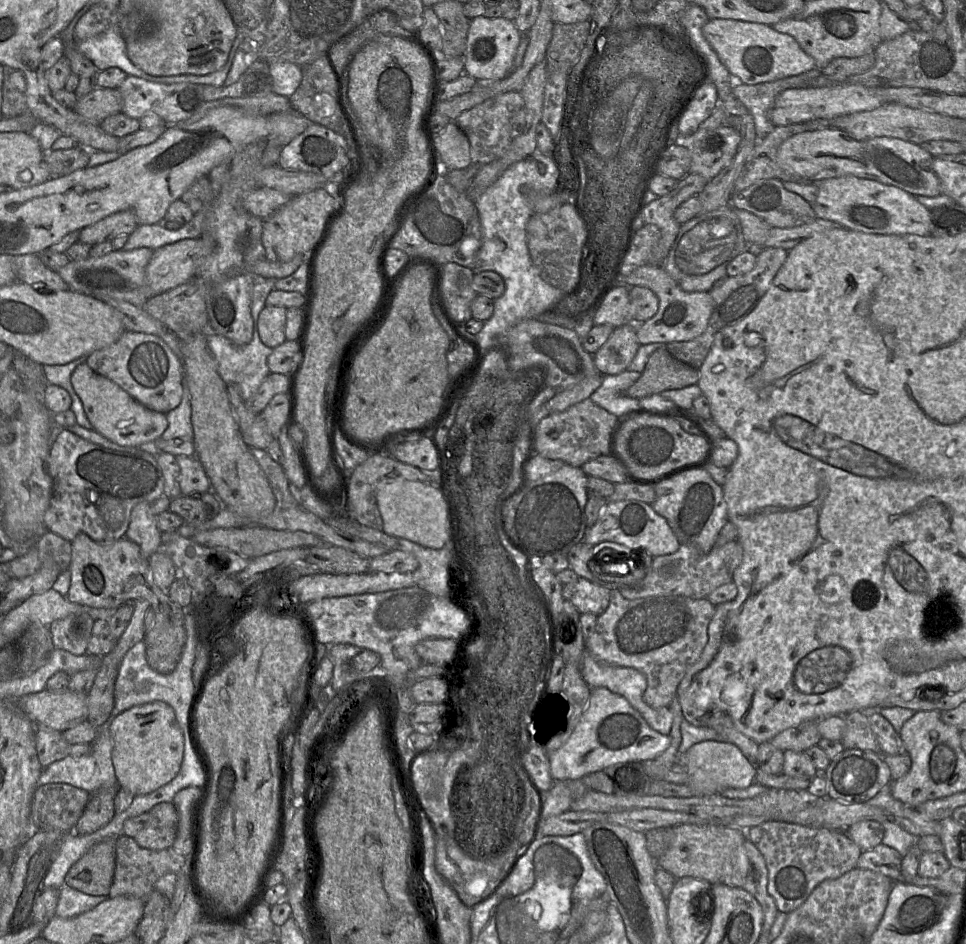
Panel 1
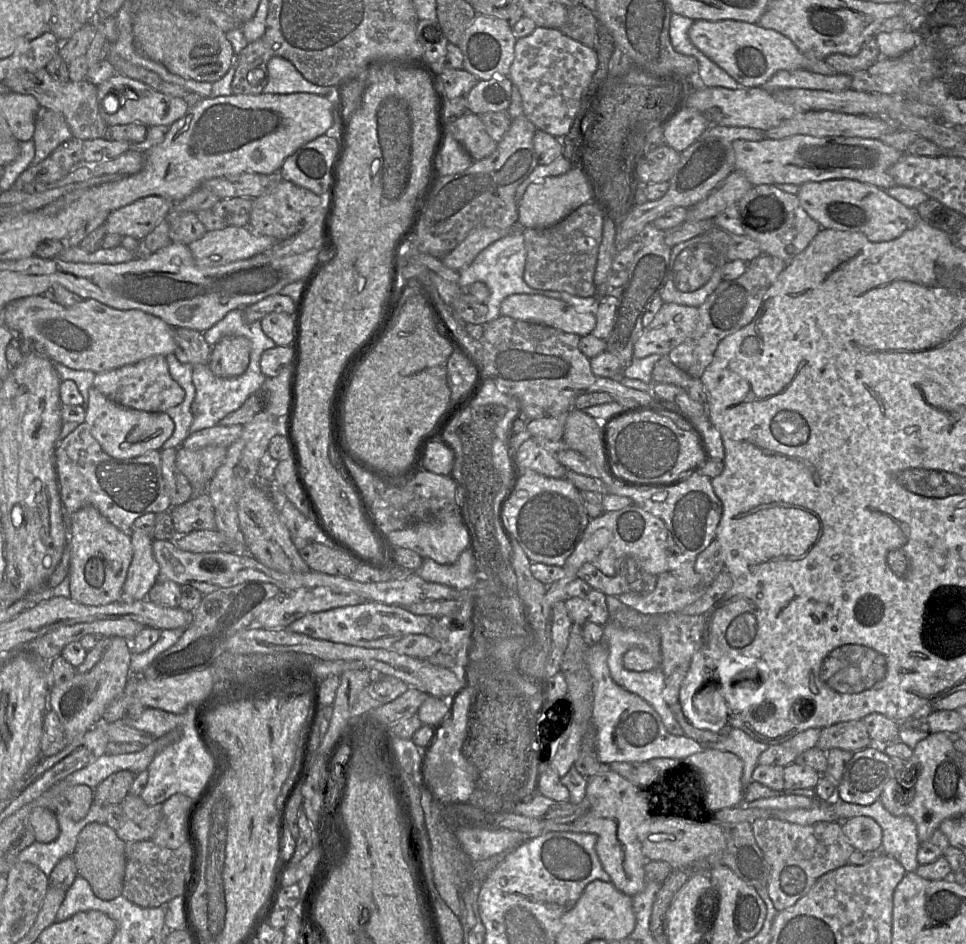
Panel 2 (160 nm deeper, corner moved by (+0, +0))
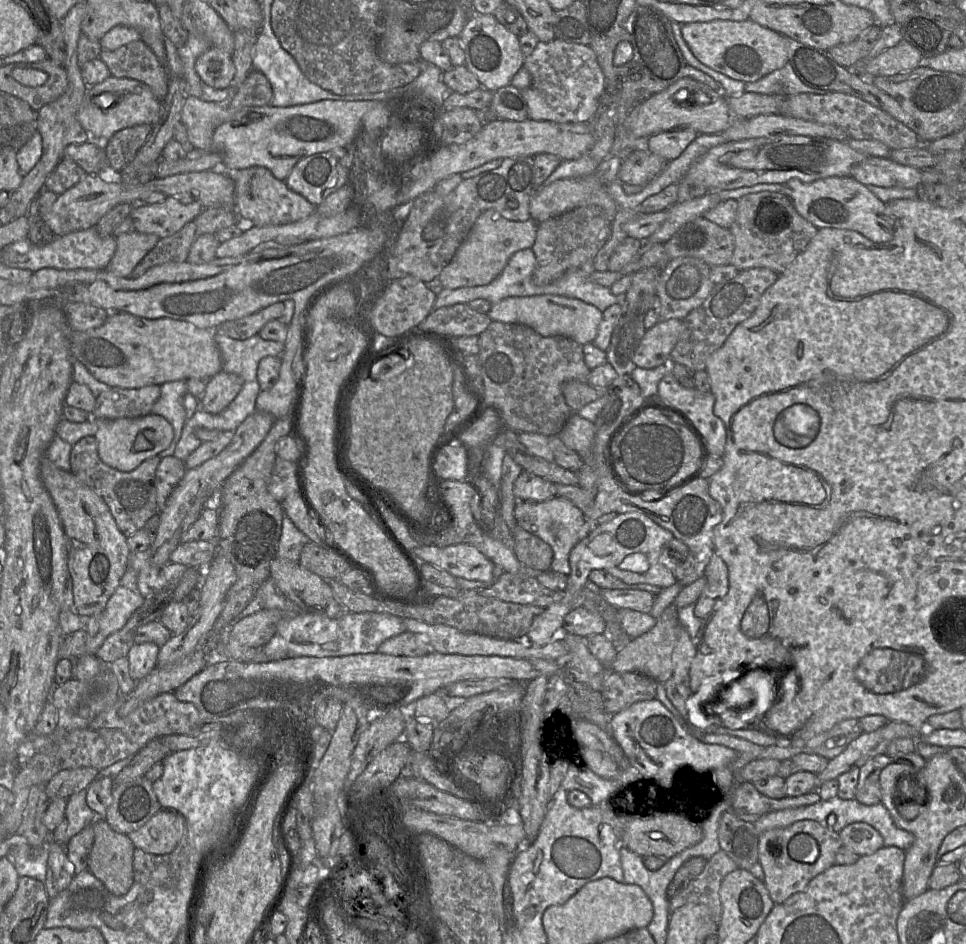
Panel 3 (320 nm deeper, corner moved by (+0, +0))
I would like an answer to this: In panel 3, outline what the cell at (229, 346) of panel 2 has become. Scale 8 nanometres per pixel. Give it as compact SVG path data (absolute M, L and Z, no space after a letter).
M221 370L209 379L200 400L202 408L211 414L220 413L234 400L242 385L242 377Z

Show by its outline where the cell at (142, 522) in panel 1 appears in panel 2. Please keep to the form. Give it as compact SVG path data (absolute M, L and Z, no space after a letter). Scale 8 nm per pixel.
M142 531L129 532L133 556L125 582L122 587L120 600L117 602L131 603L144 600L154 583L157 581L159 564L153 550L153 538Z

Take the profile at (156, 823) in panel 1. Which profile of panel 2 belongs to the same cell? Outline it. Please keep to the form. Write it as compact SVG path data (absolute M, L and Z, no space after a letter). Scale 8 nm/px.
M128 793L119 805L124 814L117 836L125 843L151 840L161 820L163 804L150 806L140 796Z

